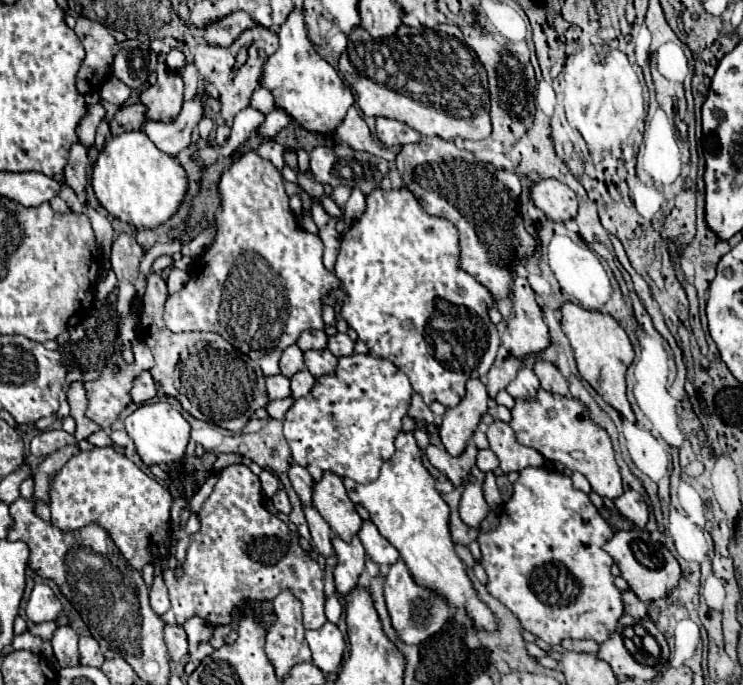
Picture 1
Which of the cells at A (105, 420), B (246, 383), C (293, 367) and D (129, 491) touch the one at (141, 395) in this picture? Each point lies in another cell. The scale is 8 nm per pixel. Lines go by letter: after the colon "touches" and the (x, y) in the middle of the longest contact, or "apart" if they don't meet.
A: touches (133, 383)
B: touches (157, 382)
C: apart
D: apart

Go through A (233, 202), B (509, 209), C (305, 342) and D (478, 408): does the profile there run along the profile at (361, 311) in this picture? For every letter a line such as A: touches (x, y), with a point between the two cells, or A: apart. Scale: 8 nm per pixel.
A: touches (338, 278)
B: touches (458, 240)
C: apart
D: touches (465, 392)

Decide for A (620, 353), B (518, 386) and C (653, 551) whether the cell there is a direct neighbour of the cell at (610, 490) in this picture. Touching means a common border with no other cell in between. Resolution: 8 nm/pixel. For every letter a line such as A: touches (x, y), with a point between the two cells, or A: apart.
A: apart
B: touches (528, 400)
C: apart

